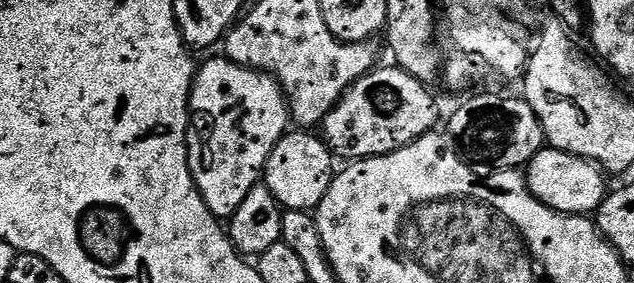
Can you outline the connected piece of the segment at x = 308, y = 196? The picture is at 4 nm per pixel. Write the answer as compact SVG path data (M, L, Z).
M288 131L273 147L267 165L263 169L262 180L267 189L279 200L284 210L318 209L321 199L325 199L325 191L329 191L333 176L333 153L322 136L311 131Z

